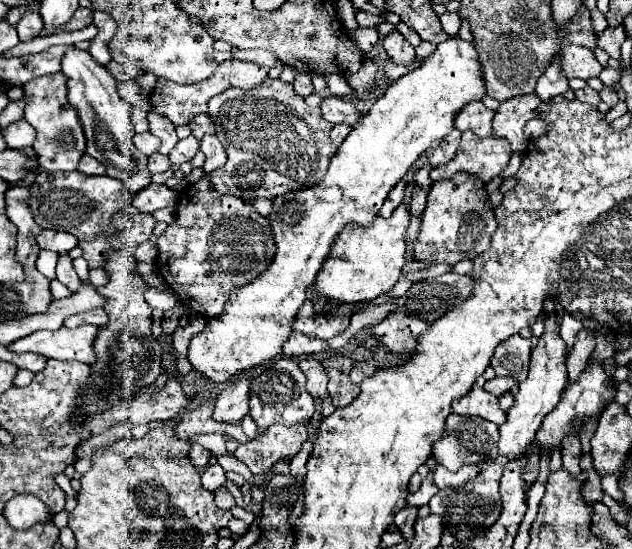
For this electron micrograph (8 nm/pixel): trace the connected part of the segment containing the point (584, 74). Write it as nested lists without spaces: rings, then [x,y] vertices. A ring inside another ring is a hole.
[[[567,44],[561,50],[559,64],[561,64],[561,72],[567,78],[581,78],[581,80],[589,80],[593,76],[599,76],[599,72],[603,70],[603,66],[597,62],[597,58],[591,50],[581,48],[581,46],[573,46],[573,44]]]

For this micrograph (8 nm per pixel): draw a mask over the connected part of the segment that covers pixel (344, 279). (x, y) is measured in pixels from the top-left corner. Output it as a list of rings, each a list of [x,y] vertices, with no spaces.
[[[399,206],[391,218],[381,218],[369,228],[347,228],[341,238],[335,240],[329,260],[325,260],[321,272],[315,280],[315,298],[323,296],[327,306],[355,304],[363,300],[373,300],[383,292],[389,292],[403,270],[405,264],[405,232],[409,226],[409,212]]]

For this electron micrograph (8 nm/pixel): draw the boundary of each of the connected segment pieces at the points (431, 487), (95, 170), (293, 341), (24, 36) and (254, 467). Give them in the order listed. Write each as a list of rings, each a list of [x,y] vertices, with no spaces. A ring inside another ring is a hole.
[[[429,474],[427,480],[423,480],[421,488],[419,488],[413,496],[407,498],[407,506],[413,506],[413,508],[417,506],[417,508],[421,508],[421,506],[429,504],[429,500],[431,500],[435,494],[437,494],[437,486],[431,482],[431,474]]]
[[[87,154],[79,160],[77,170],[83,172],[83,174],[89,174],[89,176],[101,176],[101,174],[105,174],[105,168],[101,166],[101,162],[95,160],[95,158],[91,158],[91,156],[87,156]]]
[[[291,332],[289,340],[283,344],[281,354],[283,356],[307,356],[307,354],[317,354],[327,348],[327,342],[323,340],[313,340],[301,332]]]
[[[39,10],[37,12],[25,12],[17,24],[17,32],[19,32],[19,38],[21,42],[29,42],[35,38],[35,34],[43,28],[43,20],[41,20],[41,14]]]
[[[273,424],[259,438],[241,444],[233,456],[241,460],[253,474],[269,472],[281,458],[293,458],[307,438],[307,428],[297,426],[281,426]]]

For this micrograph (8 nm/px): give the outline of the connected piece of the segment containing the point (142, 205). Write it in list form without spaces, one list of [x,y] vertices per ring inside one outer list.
[[[149,184],[149,188],[137,192],[133,196],[133,202],[131,202],[139,212],[155,212],[159,208],[167,208],[167,206],[175,206],[177,204],[177,192],[169,190],[167,186],[163,184]]]

